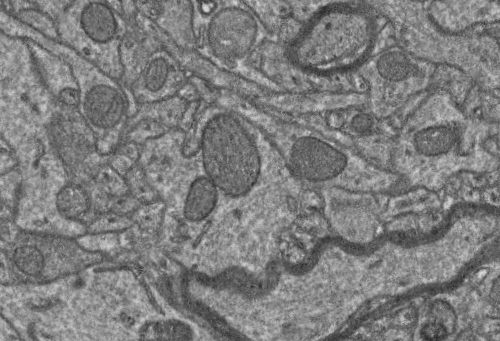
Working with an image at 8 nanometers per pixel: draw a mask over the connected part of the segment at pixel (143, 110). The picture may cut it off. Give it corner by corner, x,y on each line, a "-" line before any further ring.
177,95
158,102
140,104
135,116
128,118
126,121
121,133
121,142
125,142
127,134
145,119
154,120
165,129
177,128
187,104
188,102

